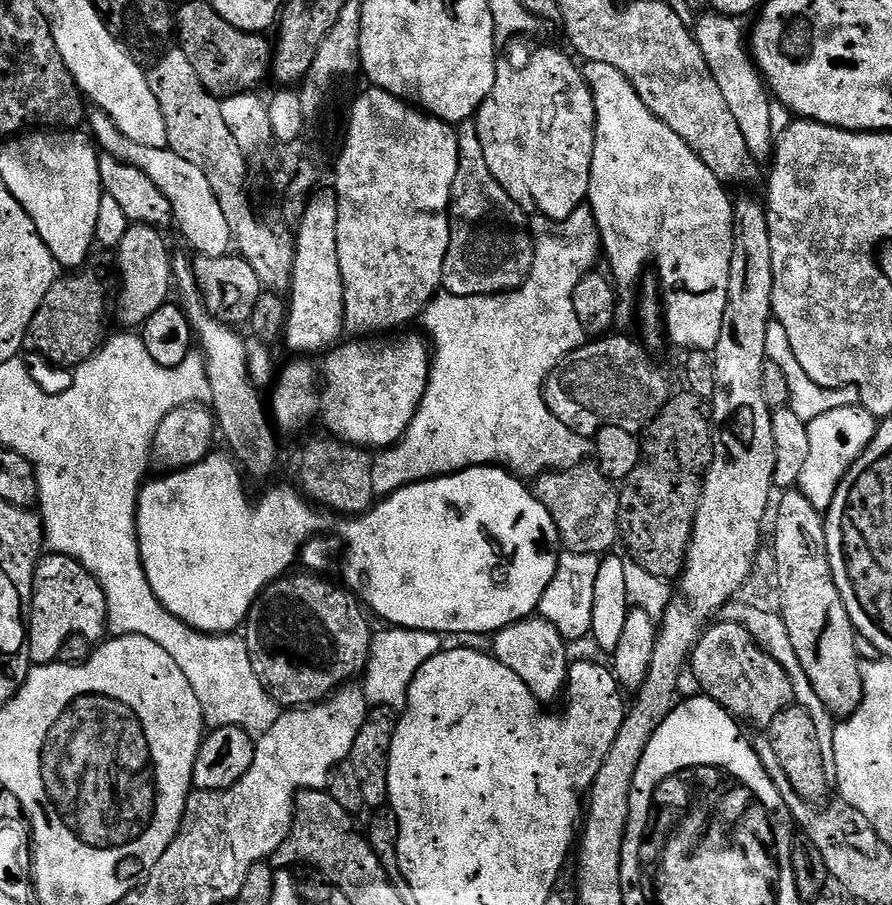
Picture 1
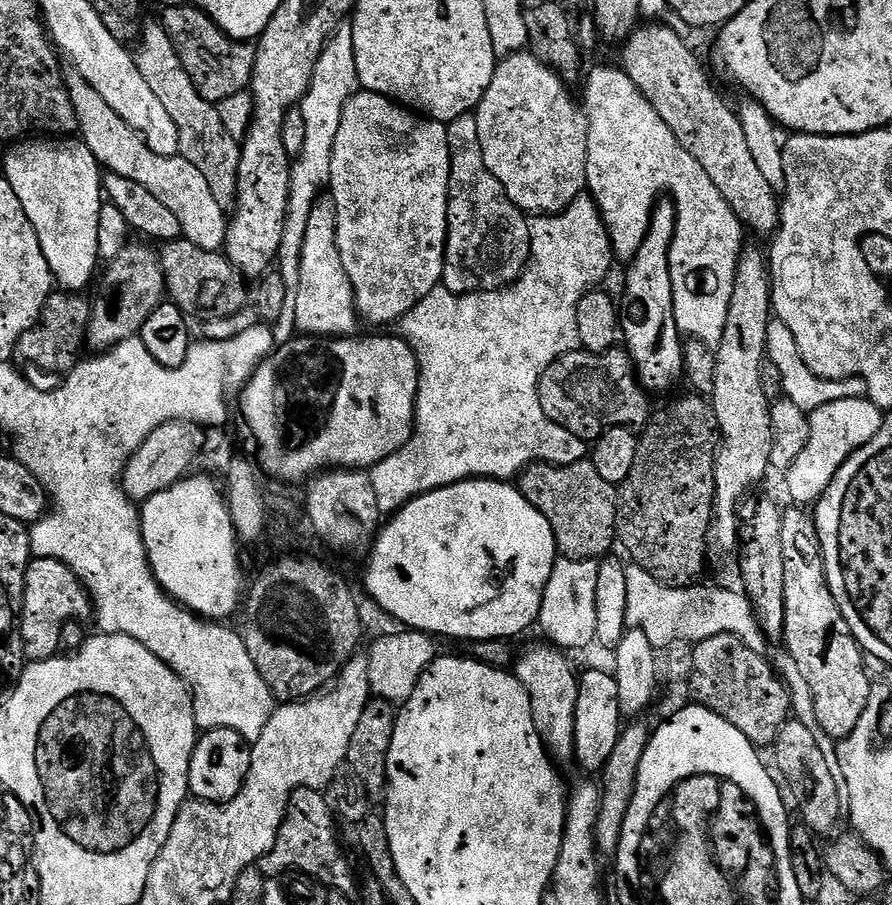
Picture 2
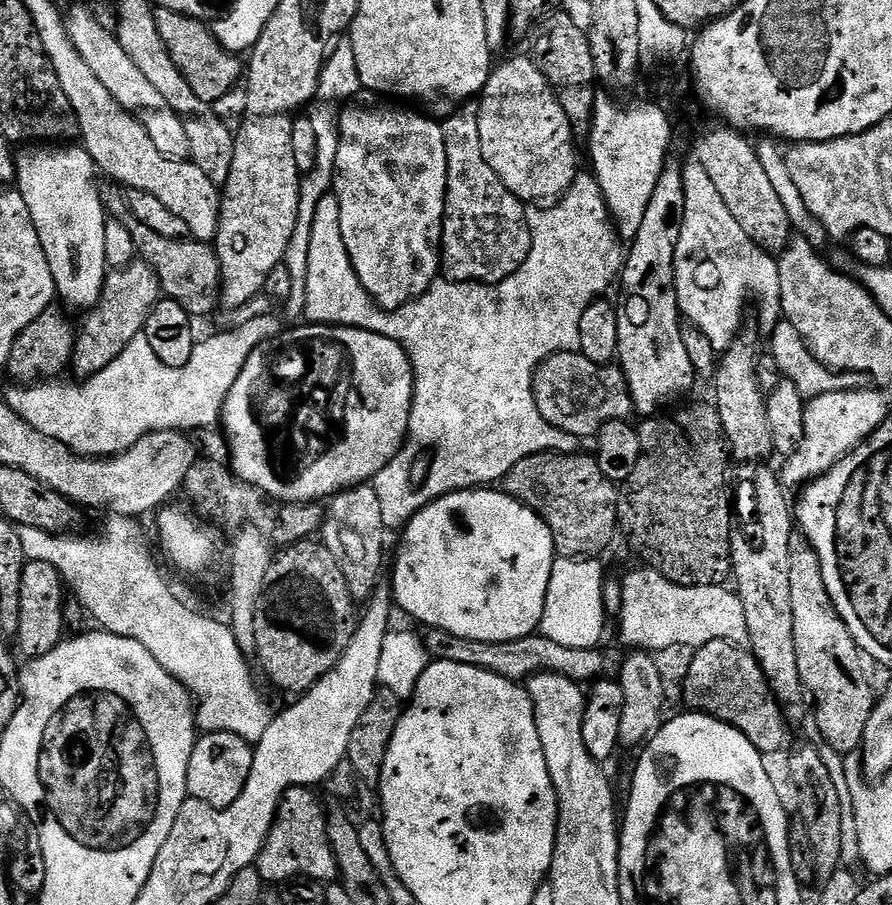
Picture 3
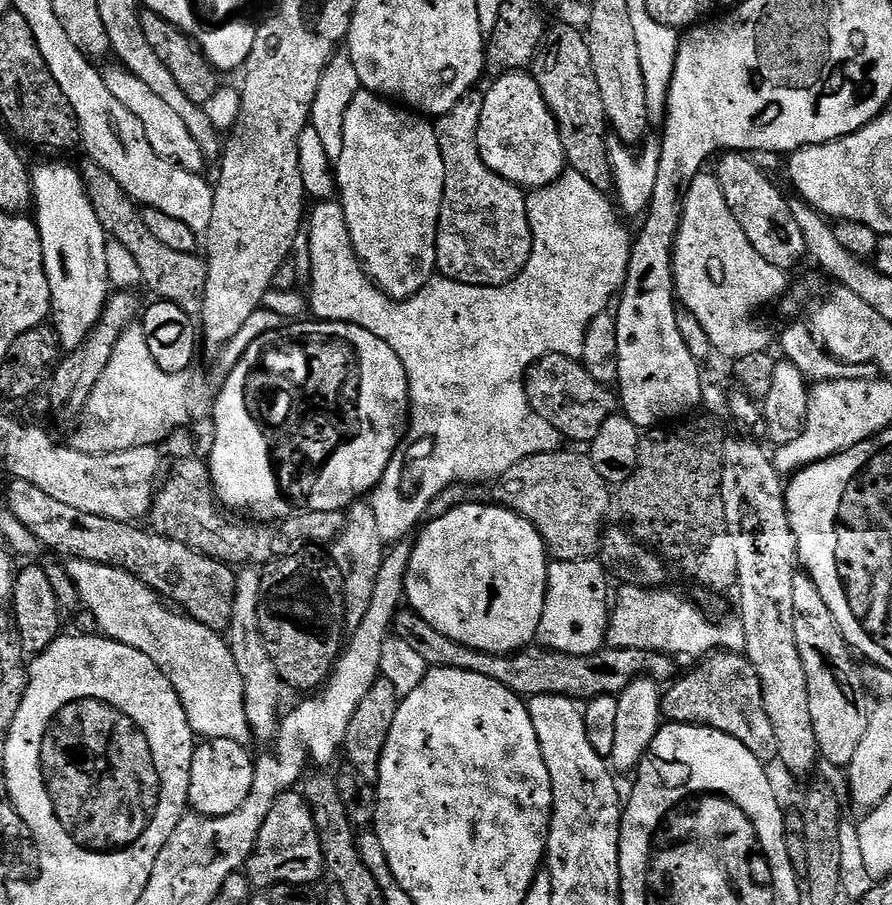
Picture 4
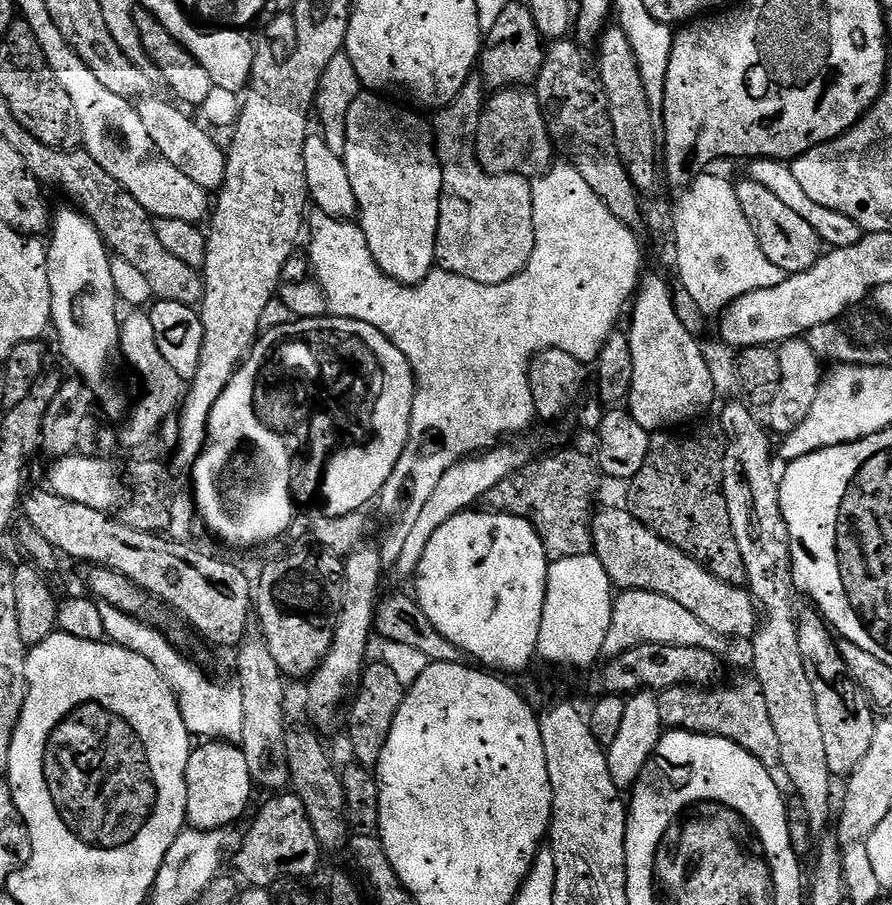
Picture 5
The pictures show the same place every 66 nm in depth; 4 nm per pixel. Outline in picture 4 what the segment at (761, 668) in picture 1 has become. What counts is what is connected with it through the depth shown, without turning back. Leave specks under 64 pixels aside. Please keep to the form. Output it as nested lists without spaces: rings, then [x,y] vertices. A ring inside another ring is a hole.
[[[719,650],[703,657],[697,664],[700,665],[689,676],[682,677],[680,681],[677,679],[671,685],[673,688],[663,693],[660,701],[663,719],[679,726],[712,728],[721,736],[730,734],[731,740],[746,746],[746,750],[754,754],[756,760],[775,761],[778,757],[778,738],[774,736],[774,726],[770,722],[770,714],[766,712],[766,702],[762,698],[762,682],[758,682],[758,674],[747,656],[738,652]]]

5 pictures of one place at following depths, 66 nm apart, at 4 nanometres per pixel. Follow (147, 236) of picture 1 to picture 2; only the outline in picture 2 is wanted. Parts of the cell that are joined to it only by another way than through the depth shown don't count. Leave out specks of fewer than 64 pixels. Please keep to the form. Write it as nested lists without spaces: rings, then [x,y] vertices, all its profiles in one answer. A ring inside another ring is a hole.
[[[136,242],[129,244],[118,254],[116,259],[109,261],[108,270],[104,274],[100,292],[93,299],[91,318],[87,326],[87,338],[85,347],[94,354],[103,354],[109,350],[116,348],[124,341],[135,339],[145,325],[147,318],[153,314],[154,310],[165,301],[167,288],[165,286],[164,271],[160,266],[159,253],[152,250],[151,245],[142,246]]]

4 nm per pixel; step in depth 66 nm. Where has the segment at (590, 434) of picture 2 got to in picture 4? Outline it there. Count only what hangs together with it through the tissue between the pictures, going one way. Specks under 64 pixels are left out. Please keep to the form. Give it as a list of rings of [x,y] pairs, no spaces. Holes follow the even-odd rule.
[[[550,354],[534,361],[524,376],[524,385],[530,406],[554,430],[560,432],[565,441],[577,440],[580,446],[591,445],[606,418],[617,415],[618,396],[609,385],[596,380],[579,359]]]

